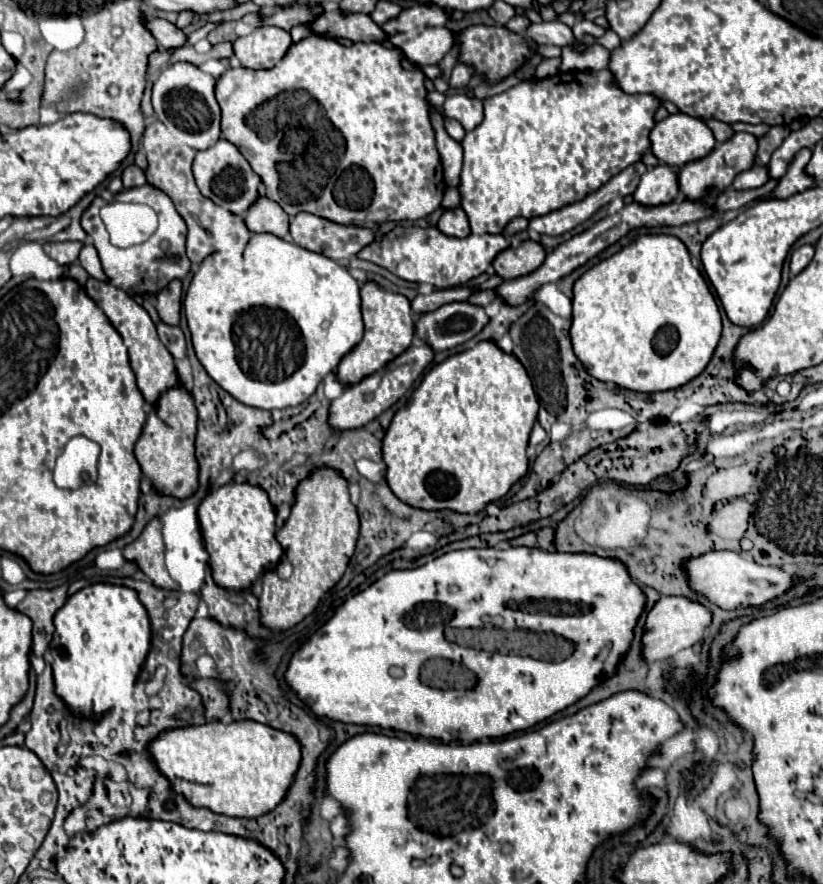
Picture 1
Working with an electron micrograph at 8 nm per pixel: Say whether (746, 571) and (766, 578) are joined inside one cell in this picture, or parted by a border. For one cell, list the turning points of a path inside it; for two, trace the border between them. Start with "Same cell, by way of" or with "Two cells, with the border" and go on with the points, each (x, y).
Same cell, by way of (757, 575)

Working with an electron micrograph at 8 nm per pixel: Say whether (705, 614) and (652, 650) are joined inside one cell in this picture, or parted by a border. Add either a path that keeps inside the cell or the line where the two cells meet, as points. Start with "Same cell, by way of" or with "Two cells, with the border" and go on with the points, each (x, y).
Same cell, by way of (673, 627)

